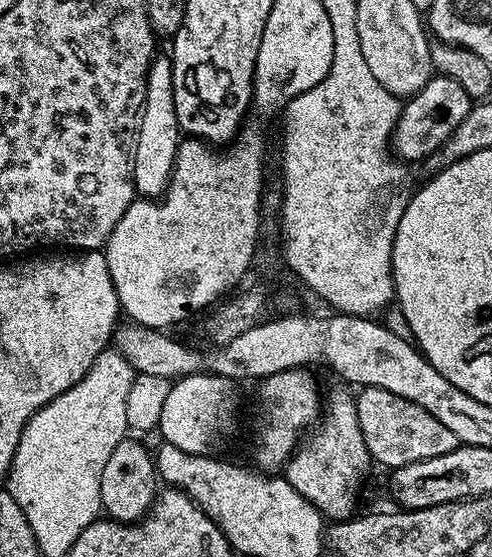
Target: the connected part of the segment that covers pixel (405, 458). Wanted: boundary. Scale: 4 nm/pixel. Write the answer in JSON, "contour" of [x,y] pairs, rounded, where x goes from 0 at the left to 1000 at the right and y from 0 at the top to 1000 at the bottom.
{"contour":[[[736,697],[726,706],[720,727],[732,779],[740,779],[752,824],[762,835],[778,833],[785,844],[829,837],[862,822],[894,822],[894,815],[911,815],[935,801],[927,779],[894,765],[894,758],[886,758],[870,736],[805,707],[789,707],[789,700]]]}

